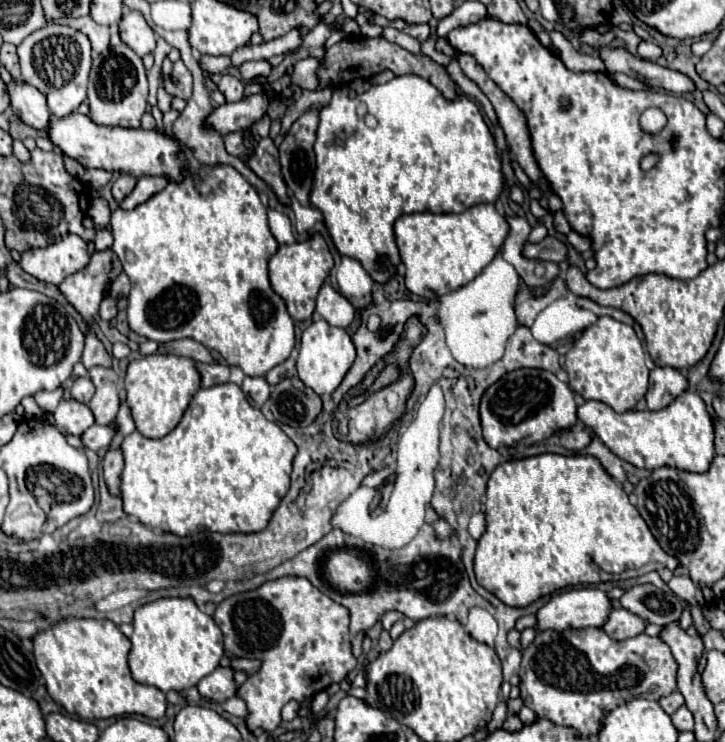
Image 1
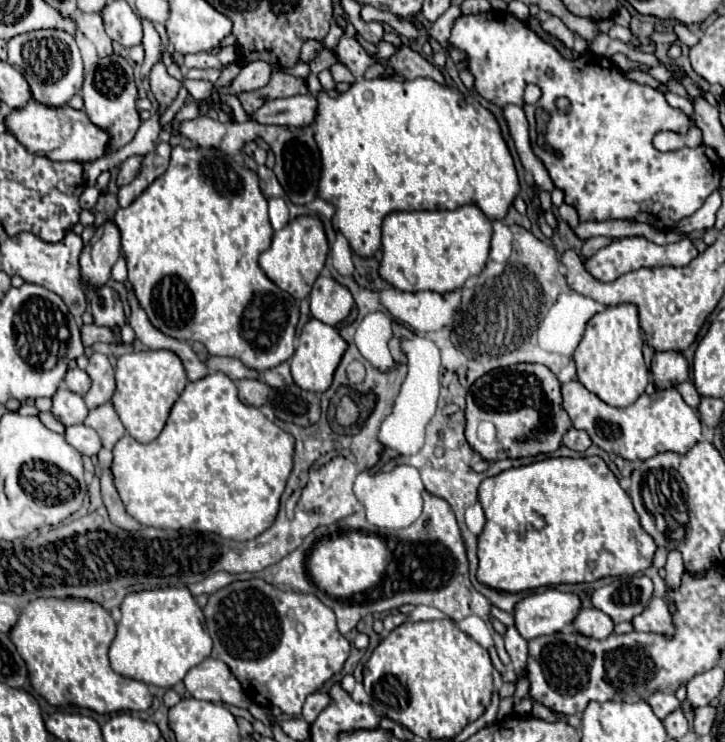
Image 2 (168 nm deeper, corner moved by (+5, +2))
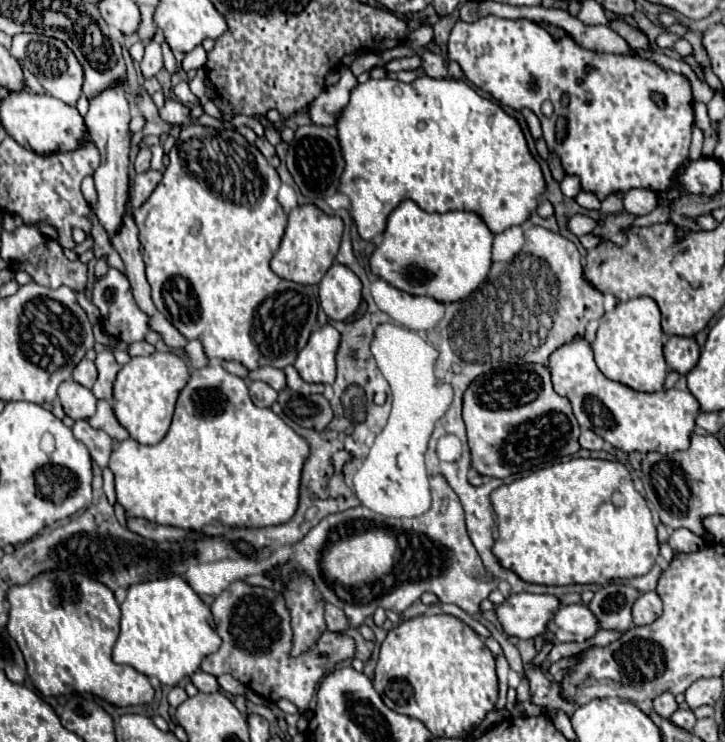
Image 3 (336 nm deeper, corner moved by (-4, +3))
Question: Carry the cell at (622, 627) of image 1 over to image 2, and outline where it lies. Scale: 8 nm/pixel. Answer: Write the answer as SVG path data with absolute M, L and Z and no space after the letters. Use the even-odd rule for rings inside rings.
M583 608L579 610L579 614L573 620L573 628L583 634L583 636L593 636L597 640L607 638L613 632L613 620L607 614L601 614L601 610L597 608Z

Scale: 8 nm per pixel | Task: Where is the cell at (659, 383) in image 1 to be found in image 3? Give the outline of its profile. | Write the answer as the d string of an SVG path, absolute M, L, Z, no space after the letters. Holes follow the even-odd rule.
M672 335L664 343L664 359L668 367L678 375L688 375L690 369L694 369L694 365L698 363L698 357L700 357L700 347L690 337Z

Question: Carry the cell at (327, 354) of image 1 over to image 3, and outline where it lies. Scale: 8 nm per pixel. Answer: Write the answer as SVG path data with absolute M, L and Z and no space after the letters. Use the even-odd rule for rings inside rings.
M326 323L324 327L316 329L306 347L296 357L296 371L306 383L322 383L332 385L336 377L336 351L338 351L340 333Z

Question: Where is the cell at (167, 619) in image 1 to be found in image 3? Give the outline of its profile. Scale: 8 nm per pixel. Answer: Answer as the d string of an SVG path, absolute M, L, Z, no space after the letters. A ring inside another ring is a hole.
M170 577L170 579L158 579L158 581L146 581L146 583L132 585L120 609L122 609L120 637L112 649L114 663L130 665L148 677L158 677L160 683L164 685L174 687L184 677L190 677L196 669L200 669L200 663L204 661L204 657L214 653L218 645L222 643L214 629L210 609L204 605L198 593L182 577Z

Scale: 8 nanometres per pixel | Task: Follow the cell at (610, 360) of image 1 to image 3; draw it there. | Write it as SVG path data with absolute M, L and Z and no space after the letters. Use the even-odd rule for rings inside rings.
M636 297L618 303L614 311L604 313L596 339L592 343L592 351L598 369L608 379L642 393L662 391L668 369L662 355L662 327L656 301L650 297Z

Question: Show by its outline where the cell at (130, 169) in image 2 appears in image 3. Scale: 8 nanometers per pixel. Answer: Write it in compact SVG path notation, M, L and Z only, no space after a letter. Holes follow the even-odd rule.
M142 147L136 161L134 161L134 169L136 173L144 173L150 169L150 149L148 147Z

